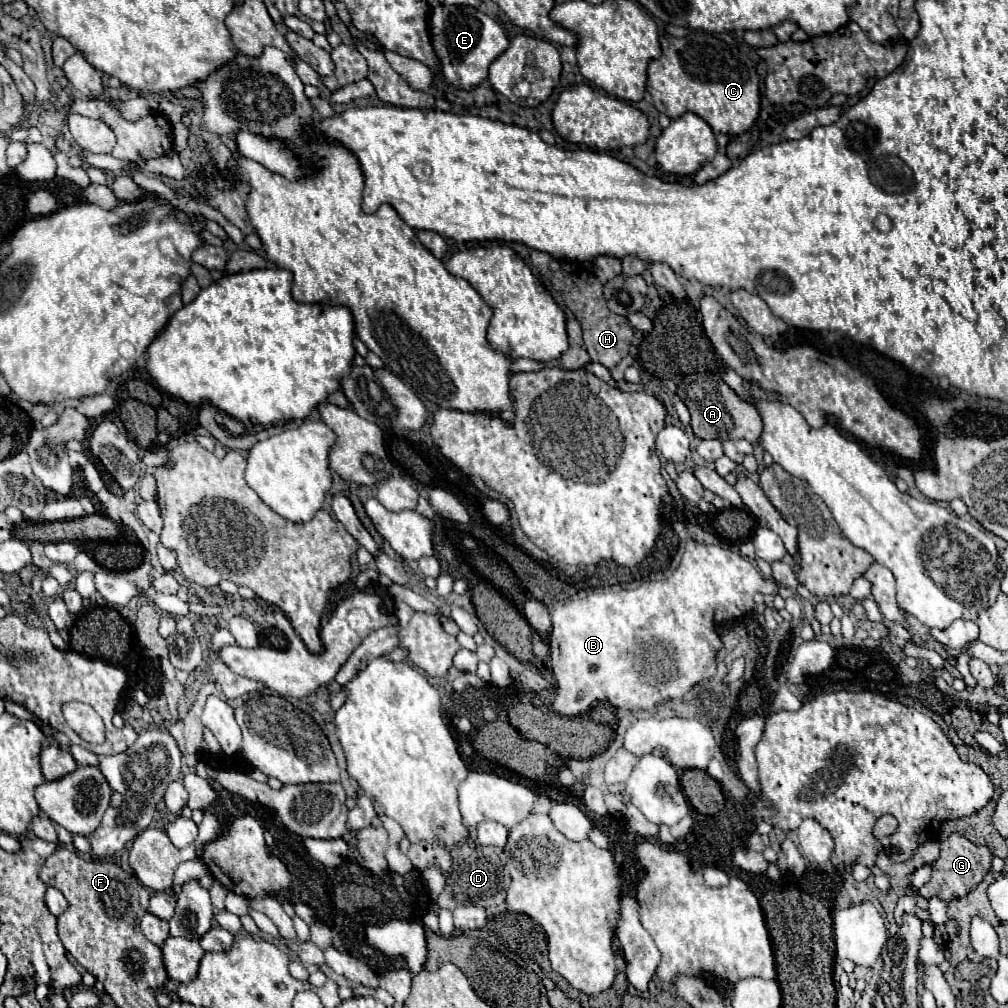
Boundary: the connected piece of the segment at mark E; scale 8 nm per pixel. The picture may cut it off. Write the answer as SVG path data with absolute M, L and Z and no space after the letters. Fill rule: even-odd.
M436 6L430 16L430 36L436 58L442 66L442 78L460 90L472 90L484 82L492 60L508 48L504 30L490 16L468 6Z

